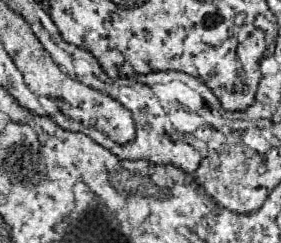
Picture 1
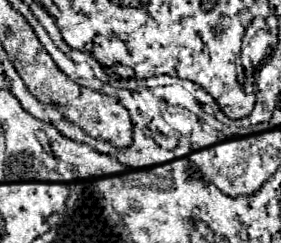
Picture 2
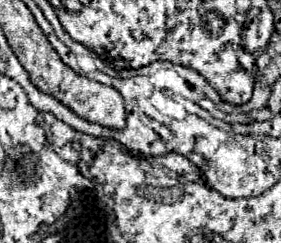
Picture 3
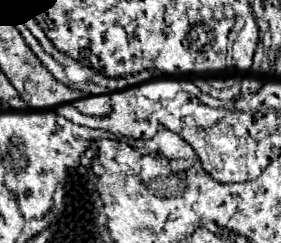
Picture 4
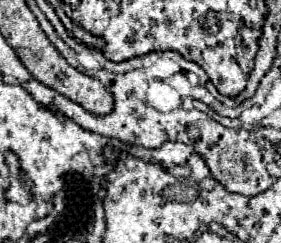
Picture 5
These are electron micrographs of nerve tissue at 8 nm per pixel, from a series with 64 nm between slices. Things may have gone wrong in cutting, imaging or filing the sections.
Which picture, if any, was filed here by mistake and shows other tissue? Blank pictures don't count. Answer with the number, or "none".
none

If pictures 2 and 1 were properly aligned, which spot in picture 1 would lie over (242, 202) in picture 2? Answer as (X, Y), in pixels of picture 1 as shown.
(244, 212)

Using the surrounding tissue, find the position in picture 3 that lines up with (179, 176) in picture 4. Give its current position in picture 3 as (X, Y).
(186, 185)

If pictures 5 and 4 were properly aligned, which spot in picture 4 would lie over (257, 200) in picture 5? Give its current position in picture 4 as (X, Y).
(251, 185)

